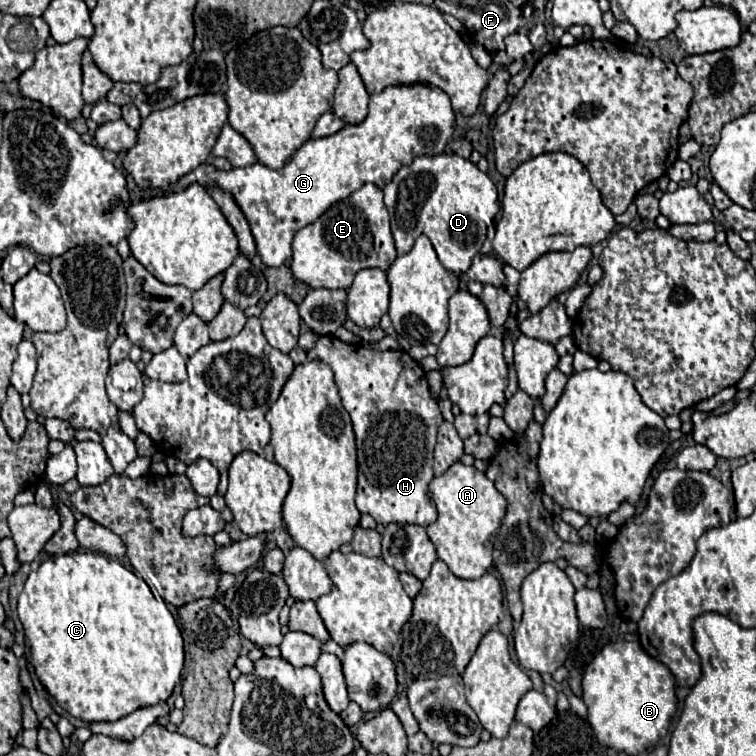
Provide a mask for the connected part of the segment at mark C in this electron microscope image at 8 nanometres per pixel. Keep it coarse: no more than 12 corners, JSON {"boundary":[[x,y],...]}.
{"boundary":[[98,552],[18,596],[31,666],[74,718],[166,702],[180,628]]}

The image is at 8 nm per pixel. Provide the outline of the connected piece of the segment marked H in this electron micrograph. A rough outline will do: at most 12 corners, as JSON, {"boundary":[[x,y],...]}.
{"boundary":[[320,336],[358,446],[356,506],[436,520],[444,422],[404,350]]}

